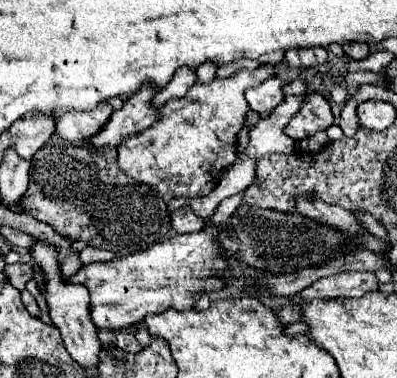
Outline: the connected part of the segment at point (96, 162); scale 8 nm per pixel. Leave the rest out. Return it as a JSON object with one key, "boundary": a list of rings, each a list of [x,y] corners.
{"boundary":[[[54,136],[44,148],[40,148],[32,156],[32,178],[28,190],[22,194],[20,208],[28,214],[32,214],[36,220],[46,222],[54,226],[60,234],[86,240],[96,248],[112,250],[118,256],[128,256],[140,250],[148,250],[150,246],[164,242],[174,236],[170,214],[166,210],[166,202],[162,196],[148,184],[140,184],[132,178],[128,178],[118,168],[118,152],[112,146],[104,146],[98,150],[88,150],[82,144],[68,144],[60,142],[58,136]]]}

